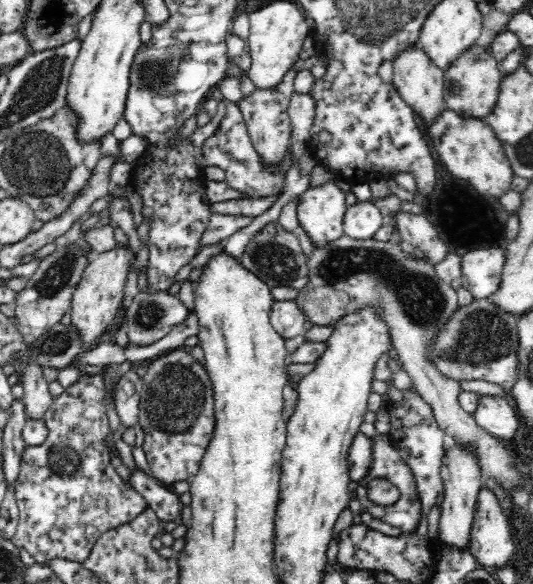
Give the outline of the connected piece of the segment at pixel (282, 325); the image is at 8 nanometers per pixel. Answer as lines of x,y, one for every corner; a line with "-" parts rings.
292,300
275,301
270,308
269,320
282,339
287,340
304,334
304,323
308,319
295,300

